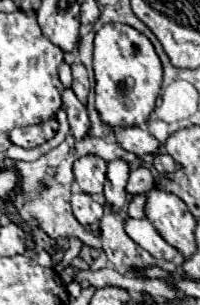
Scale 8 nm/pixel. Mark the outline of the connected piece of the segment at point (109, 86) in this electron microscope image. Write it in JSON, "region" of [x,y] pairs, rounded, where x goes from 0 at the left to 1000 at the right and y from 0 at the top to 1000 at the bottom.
{"region":[[[535,75],[475,115],[475,357],[505,397],[565,423],[715,410],[775,357],[815,226],[755,134],[615,75]]]}

